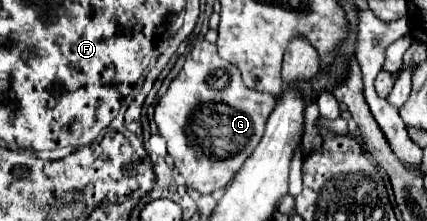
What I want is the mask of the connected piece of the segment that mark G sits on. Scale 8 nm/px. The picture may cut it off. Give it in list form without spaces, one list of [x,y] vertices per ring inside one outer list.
[[[200,41],[188,53],[182,71],[174,77],[168,91],[158,99],[154,107],[154,121],[158,125],[160,135],[166,139],[168,155],[174,159],[174,167],[186,179],[186,187],[192,187],[198,193],[214,193],[216,189],[222,189],[230,183],[234,173],[238,173],[238,169],[242,167],[242,161],[246,161],[248,153],[254,151],[254,145],[258,145],[258,139],[262,139],[266,117],[272,113],[274,105],[274,95],[248,89],[242,83],[238,67],[230,65],[228,61],[222,61],[214,43]]]

